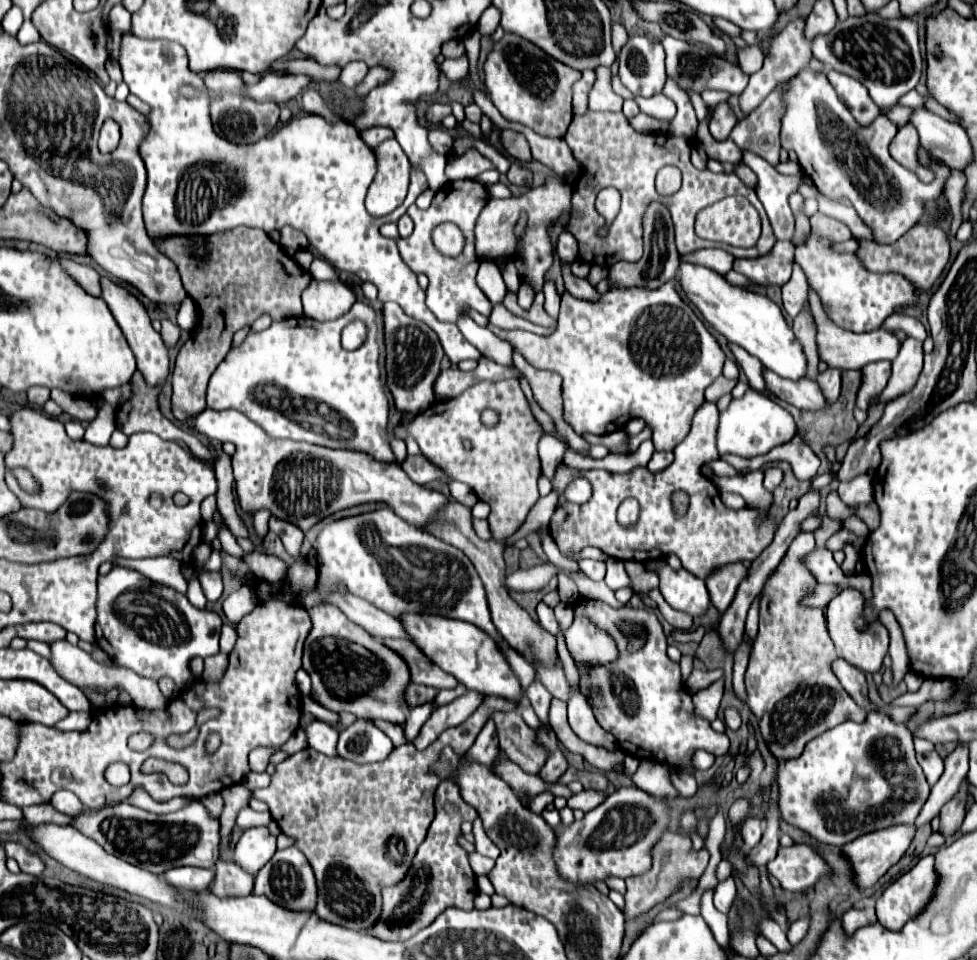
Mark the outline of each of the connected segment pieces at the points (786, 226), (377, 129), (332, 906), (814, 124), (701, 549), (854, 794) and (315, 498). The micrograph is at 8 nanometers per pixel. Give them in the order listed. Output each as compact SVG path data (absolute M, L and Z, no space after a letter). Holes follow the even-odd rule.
M744 152L744 164L758 176L756 194L766 208L776 240L792 240L794 222L788 196L796 192L804 180L802 176L782 176L764 158L752 152Z
M372 126L372 128L366 128L360 132L364 142L370 146L370 148L376 148L380 142L388 140L394 136L394 132L390 128L384 128L384 126Z
M486 698L476 714L472 714L458 728L444 730L424 752L418 752L414 744L400 746L394 748L384 762L372 766L356 766L354 762L338 756L328 758L304 748L276 766L268 788L252 790L250 798L268 804L274 822L288 838L294 840L294 846L304 852L314 868L318 882L316 914L320 918L352 930L364 930L364 926L372 926L372 922L376 922L376 914L380 914L380 888L386 884L396 884L400 878L404 878L408 866L412 864L412 854L416 854L416 848L426 838L428 826L434 818L434 792L440 784L440 778L432 774L432 764L440 760L440 754L446 746L462 756L476 740L476 734L490 718L492 710L516 710L516 706L508 706L508 702L500 698Z
M802 70L794 80L792 86L786 94L786 114L782 118L782 148L784 150L794 150L798 156L798 162L804 170L804 174L816 184L816 188L826 196L826 198L848 198L852 202L852 206L856 208L858 216L872 226L876 242L878 244L892 244L896 242L900 236L904 236L914 224L918 224L924 214L926 214L926 204L930 200L936 200L942 196L944 192L944 182L950 176L950 168L940 160L934 158L926 148L922 148L920 156L922 156L922 166L930 168L934 172L934 180L930 184L920 182L920 178L904 168L902 164L898 164L890 152L888 146L892 142L892 138L896 136L896 126L888 120L888 116L880 114L872 124L868 126L860 126L856 122L856 118L852 116L852 112L848 110L848 106L836 96L832 84L828 82L824 72L812 72L812 70Z
M704 402L692 418L690 432L674 448L676 458L672 466L668 466L668 470L662 470L660 474L652 474L648 468L636 468L628 474L612 474L606 470L588 470L574 474L564 464L560 464L556 478L552 480L554 490L558 490L560 494L560 502L550 520L550 536L558 544L560 552L568 554L584 546L596 546L612 558L640 562L650 562L676 554L682 566L702 580L706 580L710 572L726 564L756 560L762 550L772 542L778 530L778 522L772 512L760 512L752 508L726 508L720 500L716 486L700 474L702 464L718 458L714 444L716 420L716 404ZM578 476L586 476L592 484L592 498L586 504L570 504L562 498L564 488L572 482L572 478ZM678 490L686 492L690 498L690 508L682 516L674 512L670 502L672 494ZM626 498L636 498L640 502L640 520L630 528L624 528L616 522L616 510Z
M868 712L866 722L842 722L840 726L816 736L808 742L798 758L788 760L780 768L780 812L786 822L808 832L826 844L844 846L860 834L896 824L914 822L920 814L930 786L916 762L912 734L904 724L894 724L884 712Z
M206 408L188 419L188 427L210 440L236 444L232 468L238 502L244 510L268 508L276 518L288 520L304 532L336 510L366 502L384 502L412 526L424 528L438 522L440 512L450 504L444 494L412 482L400 466L384 466L354 450L332 450L308 442L270 438L256 422L236 410L218 412Z

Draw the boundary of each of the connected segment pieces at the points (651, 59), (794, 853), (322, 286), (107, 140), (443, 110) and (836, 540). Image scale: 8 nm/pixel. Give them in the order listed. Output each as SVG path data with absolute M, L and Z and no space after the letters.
M632 36L618 54L620 80L634 96L654 96L666 82L664 48L650 36Z
M792 844L780 848L778 856L766 864L768 872L788 892L806 892L824 876L832 876L828 862L808 844Z
M312 280L312 286L302 293L303 314L321 322L346 314L354 302L354 292L342 280Z
M108 118L100 130L100 140L98 140L98 148L100 152L112 152L118 148L120 142L120 126Z
M436 102L436 104L432 104L430 108L428 108L428 120L432 120L432 122L440 122L444 116L448 116L448 114L452 114L452 106L450 104L440 104L440 102Z
M840 530L840 532L836 532L834 536L828 538L826 548L830 548L830 550L842 550L842 546L844 546L846 542L854 542L858 548L862 548L862 544L864 544L864 540L862 540L862 538L856 538L852 532Z

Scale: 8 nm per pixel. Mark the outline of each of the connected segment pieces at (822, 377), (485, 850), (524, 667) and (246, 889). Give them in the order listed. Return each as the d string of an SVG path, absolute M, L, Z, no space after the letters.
M828 368L824 372L818 374L818 384L824 390L824 396L828 398L828 402L836 402L840 396L840 388L842 388L842 370L838 368Z
M476 820L474 822L474 838L476 838L476 852L480 852L482 856L490 856L490 858L498 858L500 850L492 844L492 840L486 836L484 828L482 828L482 822Z
M502 648L502 650L504 650L504 654L506 654L506 658L508 658L512 670L514 670L516 676L520 678L522 686L526 688L528 682L532 682L532 678L536 676L534 666L532 666L532 664L530 664L522 654L516 654L516 650L512 650L512 648Z
M232 860L216 862L214 866L214 882L210 884L210 892L218 898L242 898L252 894L254 878L240 870Z

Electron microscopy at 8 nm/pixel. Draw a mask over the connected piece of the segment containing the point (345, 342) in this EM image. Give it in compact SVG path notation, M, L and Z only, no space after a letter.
M356 320L350 322L344 330L342 330L342 346L346 350L356 350L360 348L360 344L366 340L366 328L362 326L362 332L356 332Z

